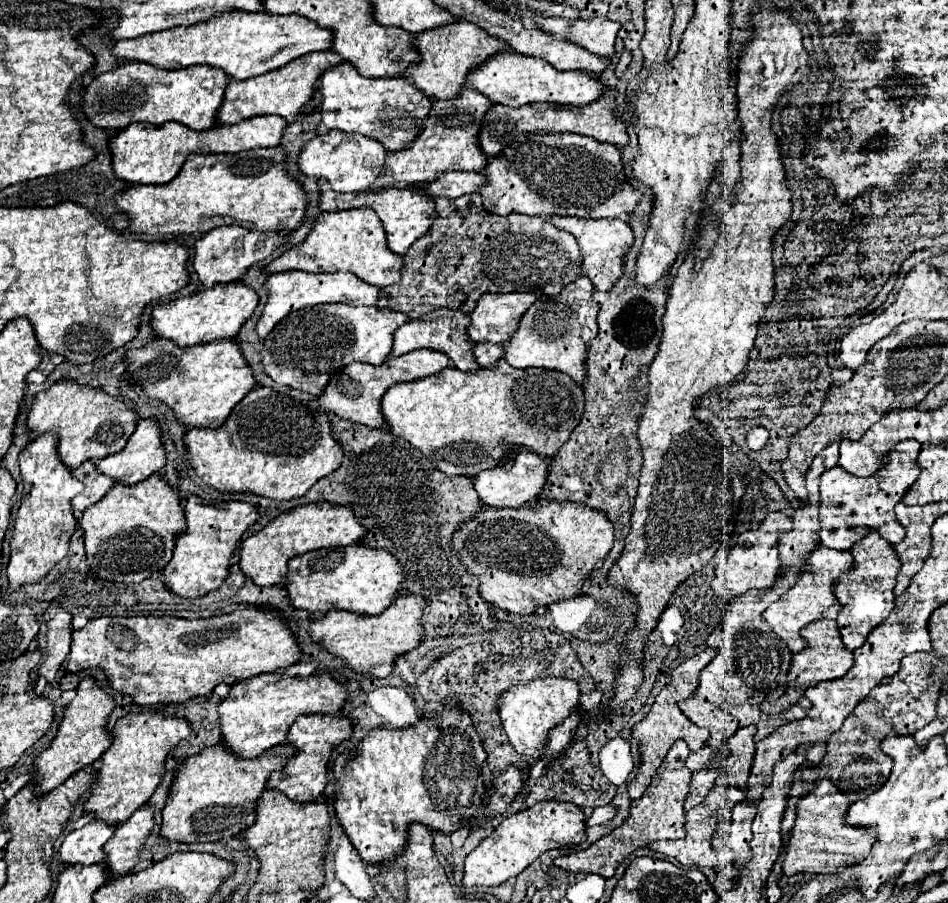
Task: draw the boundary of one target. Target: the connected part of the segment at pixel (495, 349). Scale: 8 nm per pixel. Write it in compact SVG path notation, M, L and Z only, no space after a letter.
M475 344L473 348L475 358L479 360L481 368L495 368L497 360L503 358L503 346L495 346L495 344Z

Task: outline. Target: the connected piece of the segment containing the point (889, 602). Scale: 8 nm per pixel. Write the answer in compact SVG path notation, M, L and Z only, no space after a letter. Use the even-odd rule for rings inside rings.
M873 530L865 536L865 540L861 540L855 548L851 548L851 554L855 558L853 568L849 572L845 572L845 576L841 576L841 580L837 580L835 596L843 604L843 610L839 612L839 618L837 618L843 644L849 650L857 650L857 648L861 648L861 644L865 644L869 632L875 626L879 626L895 606L893 588L895 588L897 572L901 568L901 560L897 556L895 548L891 548L879 536L879 532L873 532Z

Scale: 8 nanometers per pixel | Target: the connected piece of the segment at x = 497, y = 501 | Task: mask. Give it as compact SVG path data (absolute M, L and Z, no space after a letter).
M523 450L523 452L517 452L517 454L509 456L505 464L477 474L475 490L477 490L479 498L483 500L483 504L487 504L487 506L493 506L493 508L521 508L521 506L527 506L531 500L541 496L541 492L545 488L545 482L547 482L547 474L549 474L549 464L541 456Z

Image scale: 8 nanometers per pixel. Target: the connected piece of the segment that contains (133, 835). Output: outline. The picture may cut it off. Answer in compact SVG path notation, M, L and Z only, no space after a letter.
M139 808L127 822L123 822L115 836L105 844L105 866L111 874L129 874L139 862L139 850L145 846L155 826L155 808Z

